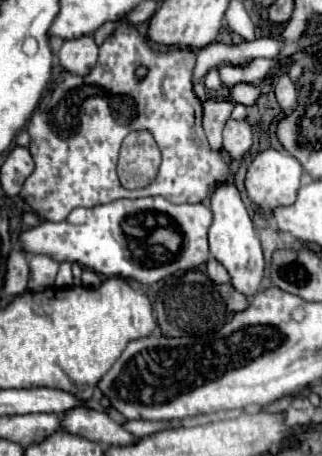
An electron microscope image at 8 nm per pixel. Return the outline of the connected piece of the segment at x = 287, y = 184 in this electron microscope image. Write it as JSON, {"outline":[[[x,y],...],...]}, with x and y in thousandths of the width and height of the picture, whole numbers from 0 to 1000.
{"outline":[[[820,327],[770,362],[770,379],[764,379],[764,397],[758,397],[764,428],[807,458],[851,463],[857,454],[907,450],[919,441],[919,423],[925,423],[925,410],[932,410],[932,388],[938,388],[938,366],[932,366],[932,357],[907,340],[894,340],[888,331]]]}

